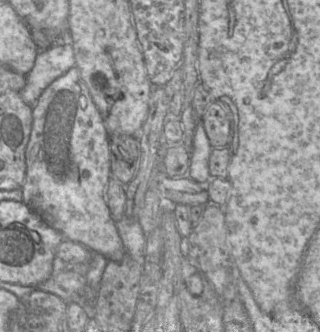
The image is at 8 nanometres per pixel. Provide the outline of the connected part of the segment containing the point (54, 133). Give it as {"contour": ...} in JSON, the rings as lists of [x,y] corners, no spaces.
{"contour":[[[76,66],[53,81],[33,107],[32,131],[25,158],[27,168],[21,188],[22,202],[65,239],[102,254],[108,261],[124,259],[126,250],[107,205],[107,185],[111,177],[110,136]]]}

